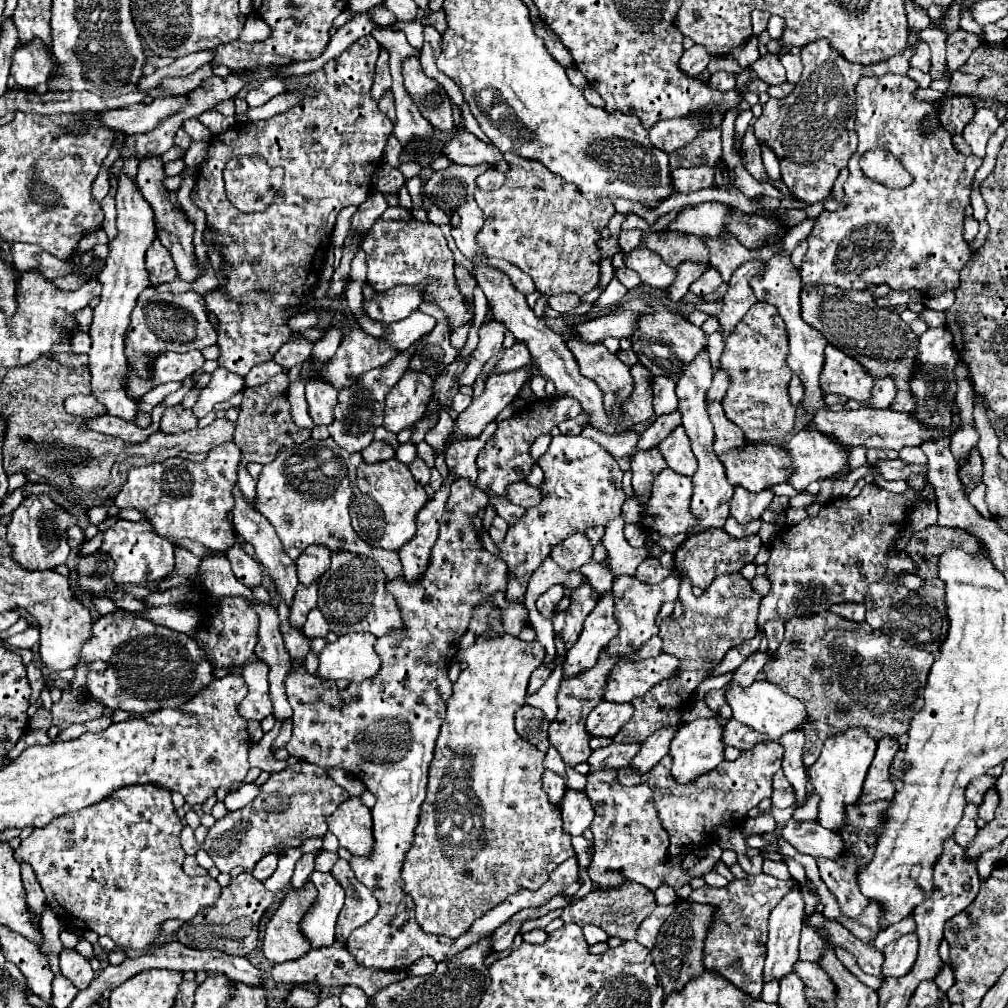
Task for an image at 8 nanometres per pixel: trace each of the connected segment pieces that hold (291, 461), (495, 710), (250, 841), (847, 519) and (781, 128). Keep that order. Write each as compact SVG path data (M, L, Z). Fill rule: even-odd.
M307 439L303 445L295 449L283 449L277 459L269 465L263 465L263 471L257 481L257 497L255 497L255 509L269 519L269 523L275 527L285 553L291 559L297 559L309 545L325 545L329 551L351 551L369 555L377 561L377 565L385 571L387 579L397 579L403 575L399 555L393 551L373 549L369 547L351 527L349 519L349 501L353 493L355 483L355 471L363 463L359 453L347 453L335 441L323 439L313 441ZM323 455L331 455L331 459L317 459ZM305 459L325 463L329 471L305 471Z
M499 635L499 637L477 637L475 645L463 651L463 659L467 661L467 669L461 671L459 681L453 685L453 695L447 701L447 715L445 721L441 725L441 733L437 737L437 747L435 747L435 757L433 763L429 767L429 785L427 785L427 799L423 801L421 807L421 815L419 815L419 825L415 827L415 841L411 845L411 851L405 857L403 863L403 871L401 871L401 879L403 879L403 891L413 899L415 903L415 919L419 923L419 927L425 933L435 933L435 935L445 935L445 937L459 937L461 933L469 931L469 927L473 925L475 919L483 917L491 907L503 903L503 899L507 899L509 895L515 895L521 889L529 889L529 891L537 891L549 877L549 873L561 865L565 859L573 857L573 845L571 845L571 835L563 833L561 829L561 813L555 805L551 805L547 801L545 791L541 789L541 775L545 771L543 759L545 753L541 753L535 745L523 741L515 727L513 727L513 719L515 719L515 711L519 707L525 705L525 695L527 695L527 683L531 673L543 663L545 659L545 649L541 647L541 643L533 641L533 643L523 643L513 635Z
M297 761L297 763L295 763L295 769L293 769L293 767L287 767L287 769L281 771L281 773L273 773L273 775L267 779L267 783L261 787L259 795L257 795L247 807L243 807L243 809L239 809L239 811L235 811L235 813L227 813L223 819L219 819L219 821L209 829L207 839L205 839L203 845L197 845L197 841L195 841L195 837L193 837L193 831L191 831L189 827L185 827L183 833L191 833L191 837L189 837L189 835L187 835L187 837L183 835L183 839L189 839L191 845L195 845L197 849L203 847L203 849L211 855L215 867L217 867L221 873L229 873L233 867L243 867L245 871L251 871L251 869L257 865L257 861L259 861L261 857L269 855L269 853L281 855L281 853L285 853L285 851L291 849L291 847L299 847L299 845L301 845L305 839L309 839L309 837L323 837L325 831L327 831L327 823L325 823L327 815L331 815L331 813L339 807L339 803L343 803L347 797L349 797L349 793L347 793L345 789L341 789L341 787L329 777L327 769L323 769L323 767L319 767L319 765L313 765L313 763L307 763L307 761Z
M865 485L861 495L851 499L851 497L839 497L831 499L825 503L815 517L807 517L805 521L797 525L785 525L779 529L771 541L771 557L765 563L767 565L767 579L771 583L769 595L761 601L761 611L759 611L759 627L763 627L765 621L769 619L781 619L787 621L791 617L807 617L813 613L829 611L831 605L835 603L863 603L867 587L871 583L883 581L885 571L887 571L887 561L895 555L891 549L903 529L905 515L909 509L925 497L933 497L933 487L927 485L927 489L917 497L913 489L907 489L905 493L889 493L885 489L879 489L877 485Z
M909 31L907 47L875 67L863 67L847 63L831 45L821 39L809 43L801 51L803 75L791 95L783 99L769 99L763 105L763 113L755 123L755 135L761 143L767 143L781 165L781 179L789 191L805 201L819 203L829 193L831 187L847 161L857 149L855 135L855 85L865 75L881 73L907 73L909 59L915 53L915 43L919 41L917 31Z

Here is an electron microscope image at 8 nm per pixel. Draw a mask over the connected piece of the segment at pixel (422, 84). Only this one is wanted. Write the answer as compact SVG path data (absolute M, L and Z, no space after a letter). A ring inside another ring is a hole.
M417 57L403 59L403 77L405 77L405 89L421 115L437 129L441 131L453 131L453 115L451 115L451 99L443 91L443 87L429 79Z

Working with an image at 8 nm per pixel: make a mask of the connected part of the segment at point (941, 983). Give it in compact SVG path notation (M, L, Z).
M943 965L945 969L941 971L941 975L935 979L935 985L941 989L941 991L947 991L947 987L951 987L955 983L955 977L953 977L953 971L949 969L949 965Z

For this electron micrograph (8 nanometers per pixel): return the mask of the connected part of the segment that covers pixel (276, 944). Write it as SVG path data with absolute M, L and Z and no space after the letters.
M307 881L299 891L287 889L279 909L265 927L263 953L271 963L293 961L309 951L309 941L299 931L299 921L313 901L315 885L311 881Z

